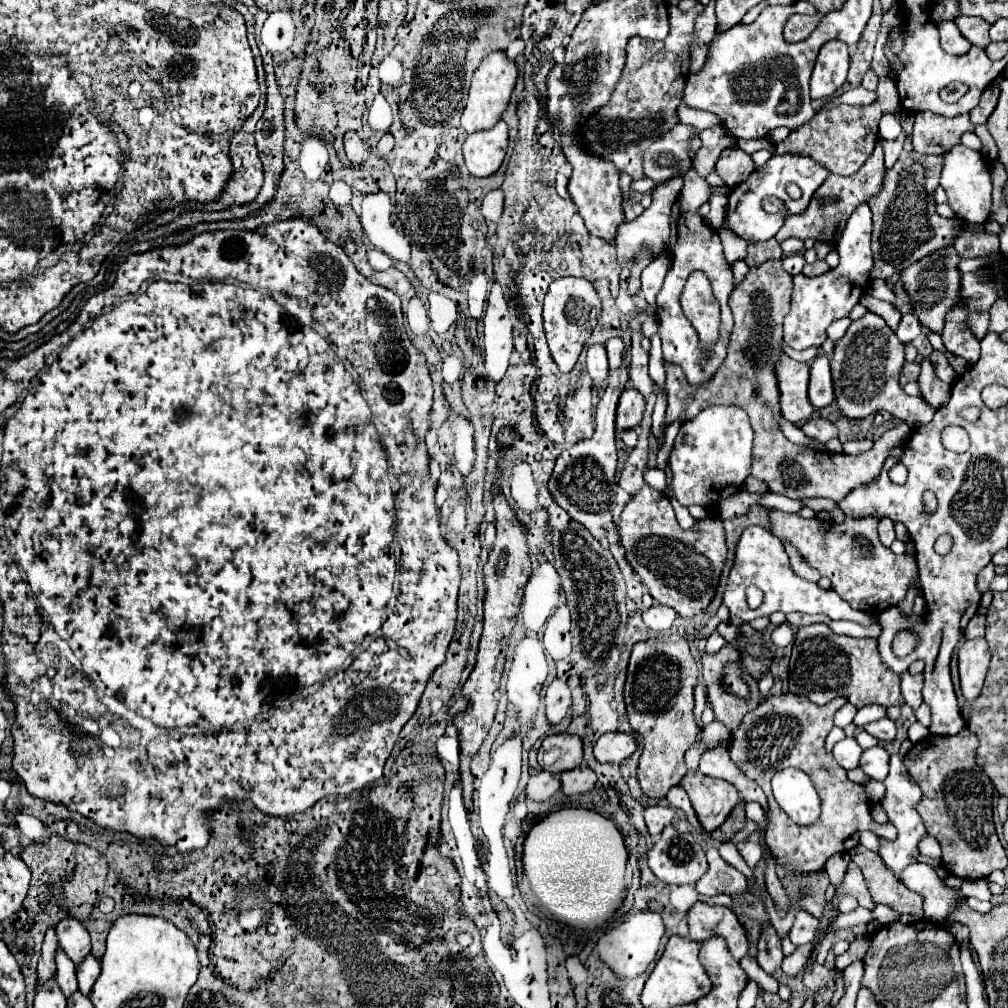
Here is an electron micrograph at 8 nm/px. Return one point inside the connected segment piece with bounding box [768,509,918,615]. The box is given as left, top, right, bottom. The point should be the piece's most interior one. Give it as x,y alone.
869,576

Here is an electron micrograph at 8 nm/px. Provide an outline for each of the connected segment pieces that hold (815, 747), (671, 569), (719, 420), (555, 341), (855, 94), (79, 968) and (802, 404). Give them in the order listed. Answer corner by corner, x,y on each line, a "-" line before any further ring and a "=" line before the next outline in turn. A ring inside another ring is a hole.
794,693
770,695
760,701
760,705
750,711
740,727
732,733
732,743
728,747
730,759
746,773
746,777
754,779
766,793
770,803
770,827
766,831
766,843
776,857
778,865
782,865
788,873
800,875
816,871
824,865
834,853
846,853
859,844
862,831
874,827
870,815
870,801
864,785
852,783
830,751
826,751
826,735
832,729
834,713
846,703
846,699
832,699
826,705
814,705
810,699
802,699
-
784,767
794,767
804,771
820,797
822,813
816,823
808,827
796,825
774,801
770,779
776,771
=
648,485
634,495
622,513
622,527
618,525
620,543
628,553
630,565
638,571
650,595
672,609
680,617
694,617
708,609
720,583
722,567
726,563
728,547
720,519
698,521
692,529
680,529
670,499
650,489
=
706,407
694,419
684,421
670,453
676,501
682,507
704,507
710,493
716,493
716,485
742,485
750,473
752,435
748,415
740,407
=
562,277
550,285
544,299
544,331
554,363
562,373
572,371
572,367
576,365
584,341
592,335
598,317
600,317
600,299
586,279
=
858,87
858,89
846,91
844,95
840,95
840,97
832,99
832,101
828,101
828,103
824,103
824,105
836,105
836,103
850,103
850,105
870,105
870,103
874,103
876,99
878,99
878,95
876,95
876,93
870,93
870,91
866,91
864,87
=
86,955
82,959
82,963
76,965
76,975
78,975
78,989
88,995
92,991
92,985
94,981
98,979
100,975
100,963
94,959
94,955
=
785,353
774,367
782,415
796,425
804,423
814,411
814,407
808,401
808,371
808,363
798,363

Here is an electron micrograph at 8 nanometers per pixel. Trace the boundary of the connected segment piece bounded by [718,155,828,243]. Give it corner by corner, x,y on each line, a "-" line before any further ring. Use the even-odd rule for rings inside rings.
774,155
766,165
758,167
746,181
742,181
738,187
734,187
728,195
728,209
726,215
722,219
722,225
718,227
718,231
722,227
728,227
732,233
736,233
740,239
744,239
746,243
760,243
760,241
768,241
772,239
778,229
784,225
784,219
788,215
798,215
804,213
812,193
822,185
822,181
826,179
828,171
822,169
820,163
814,163
814,159
810,157
802,157
802,155
-
786,183
796,183
802,189
802,199
794,201
788,197
788,193
784,191
-
766,195
776,195
782,203
784,203
784,211
778,213
766,213
762,209
762,199

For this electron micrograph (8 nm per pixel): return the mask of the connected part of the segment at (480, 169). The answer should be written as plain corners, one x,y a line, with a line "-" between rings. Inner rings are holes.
500,119
492,129
468,135
464,143
466,167
474,177
488,177
498,171
508,147
508,125

